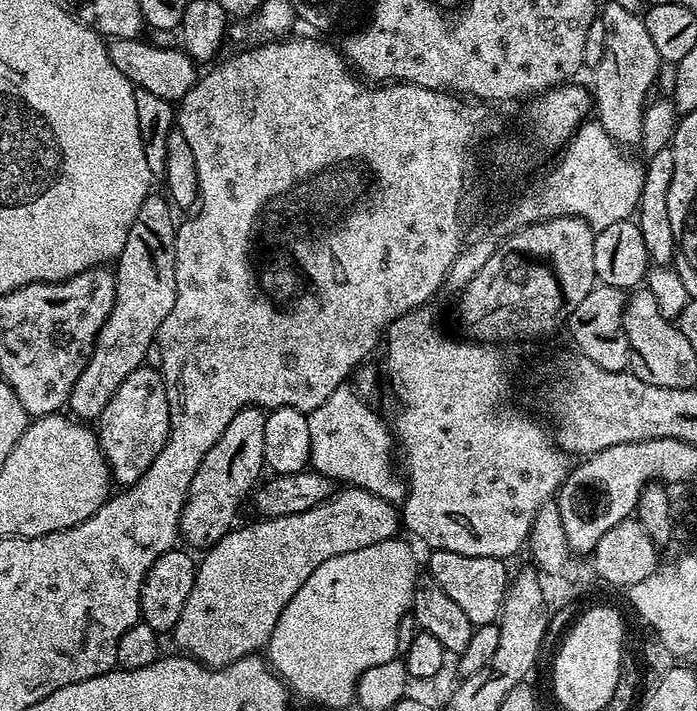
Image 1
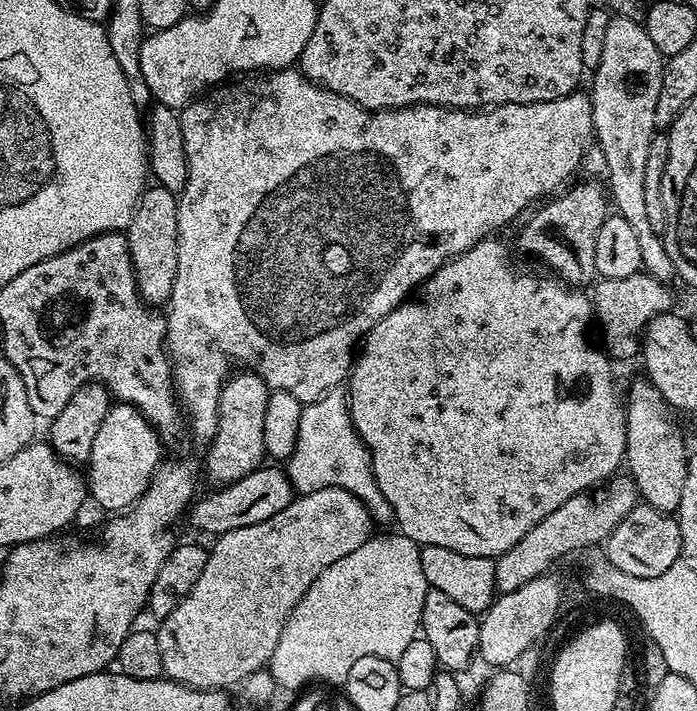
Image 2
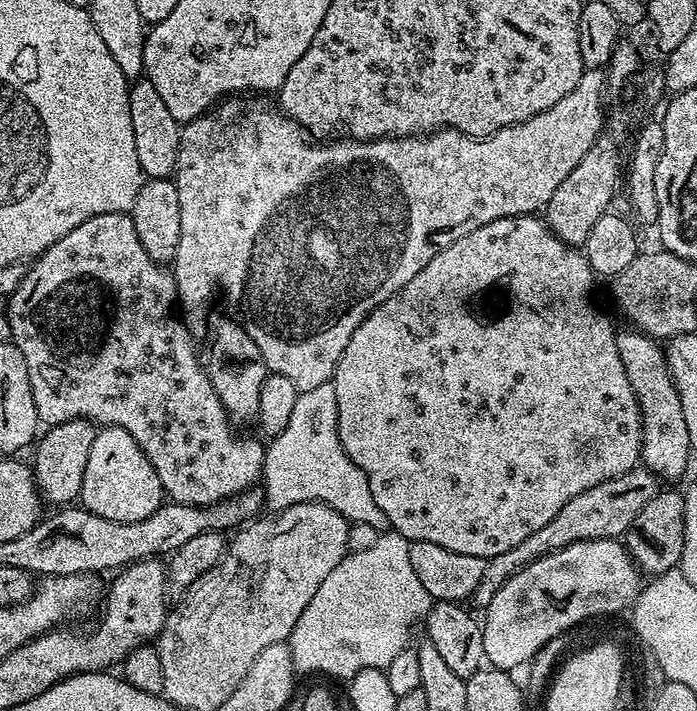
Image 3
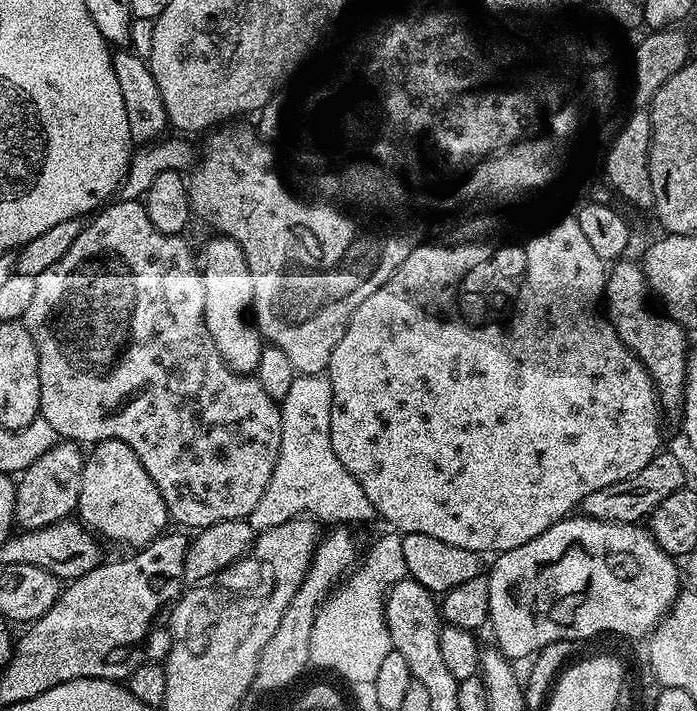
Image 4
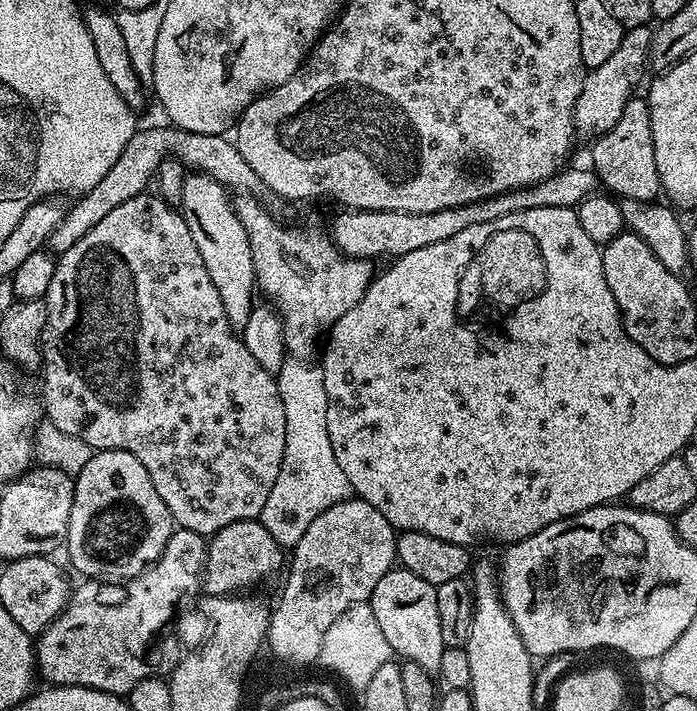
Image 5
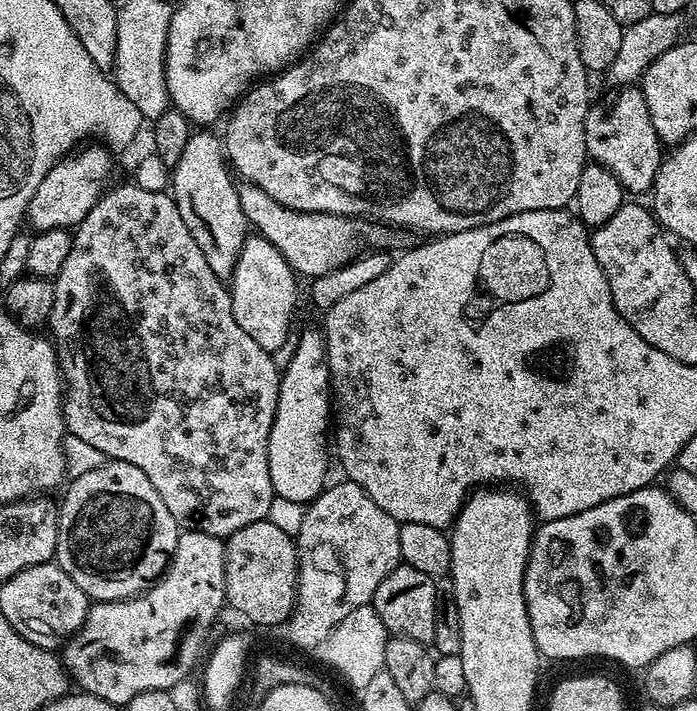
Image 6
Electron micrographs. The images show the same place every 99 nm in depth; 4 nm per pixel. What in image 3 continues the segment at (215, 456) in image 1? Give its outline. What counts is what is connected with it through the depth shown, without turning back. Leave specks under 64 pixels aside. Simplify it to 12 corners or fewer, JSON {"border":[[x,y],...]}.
{"border":[[235,319],[213,326],[206,367],[233,421],[255,421],[270,373]]}

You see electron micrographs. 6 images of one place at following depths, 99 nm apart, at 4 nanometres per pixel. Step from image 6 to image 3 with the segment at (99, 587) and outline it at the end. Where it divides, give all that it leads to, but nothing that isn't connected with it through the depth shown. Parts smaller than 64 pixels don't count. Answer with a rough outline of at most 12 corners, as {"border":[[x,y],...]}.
{"border":[[110,424],[90,445],[78,500],[142,522],[166,497],[150,458]]}

